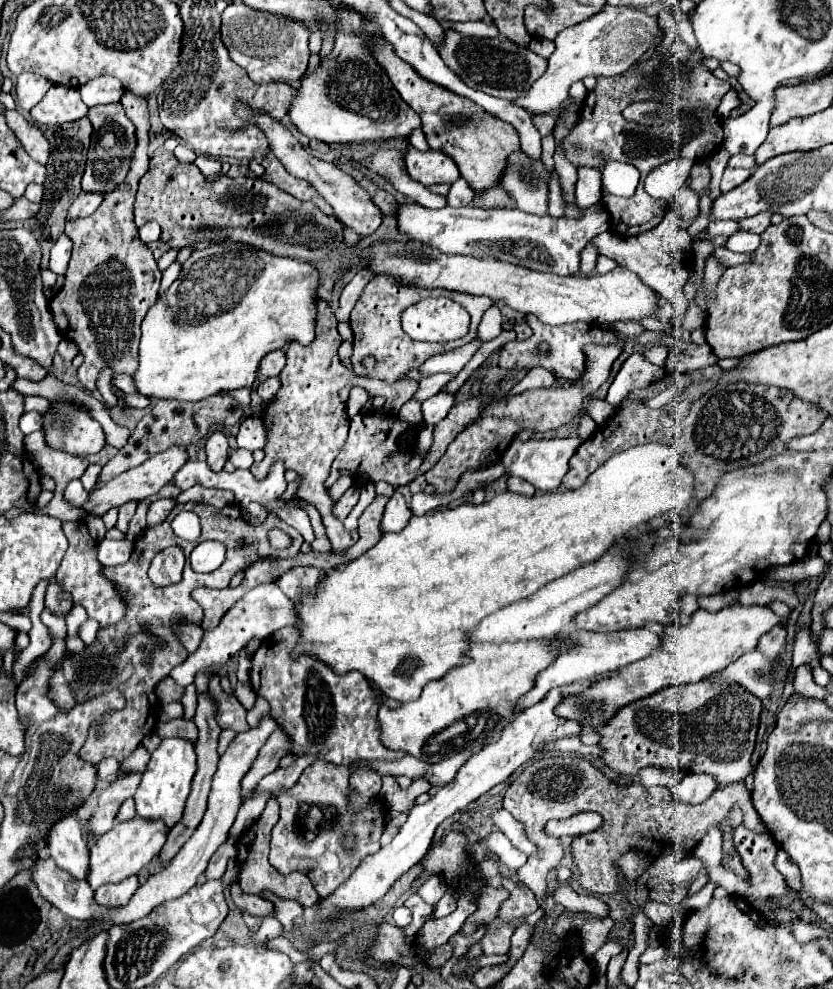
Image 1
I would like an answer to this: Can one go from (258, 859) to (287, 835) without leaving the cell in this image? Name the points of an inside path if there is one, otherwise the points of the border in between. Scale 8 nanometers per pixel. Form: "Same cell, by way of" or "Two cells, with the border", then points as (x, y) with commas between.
Two cells, with the border (278, 800), (280, 804), (279, 821), (274, 829), (272, 829), (269, 862), (283, 874), (293, 873), (297, 870), (303, 871), (310, 878), (313, 885)

